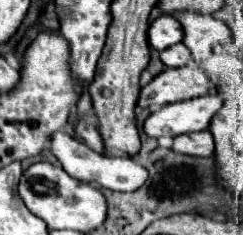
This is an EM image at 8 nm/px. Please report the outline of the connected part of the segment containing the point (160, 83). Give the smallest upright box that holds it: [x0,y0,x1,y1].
[138,67,214,109]

